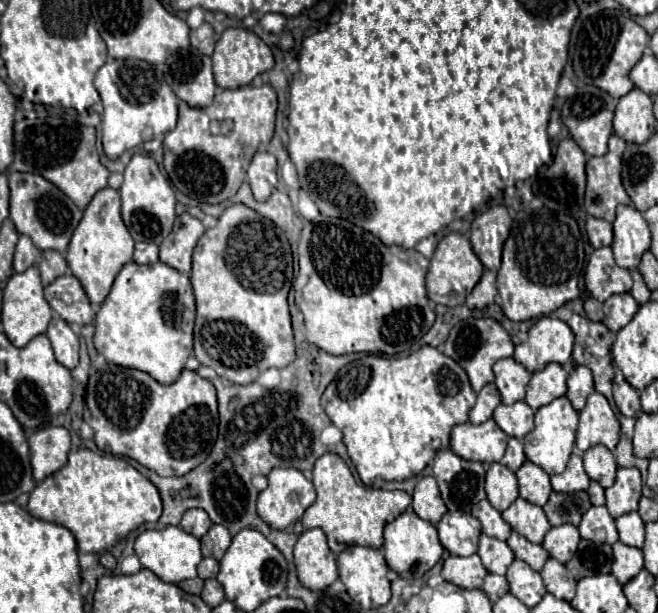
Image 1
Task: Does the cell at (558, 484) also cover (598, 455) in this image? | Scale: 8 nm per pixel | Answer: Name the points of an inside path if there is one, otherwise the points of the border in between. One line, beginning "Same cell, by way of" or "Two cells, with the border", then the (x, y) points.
Two cells, with the border (581, 453), (581, 456), (583, 457), (584, 469), (586, 470), (586, 473), (588, 474), (588, 477), (591, 479), (591, 481)

